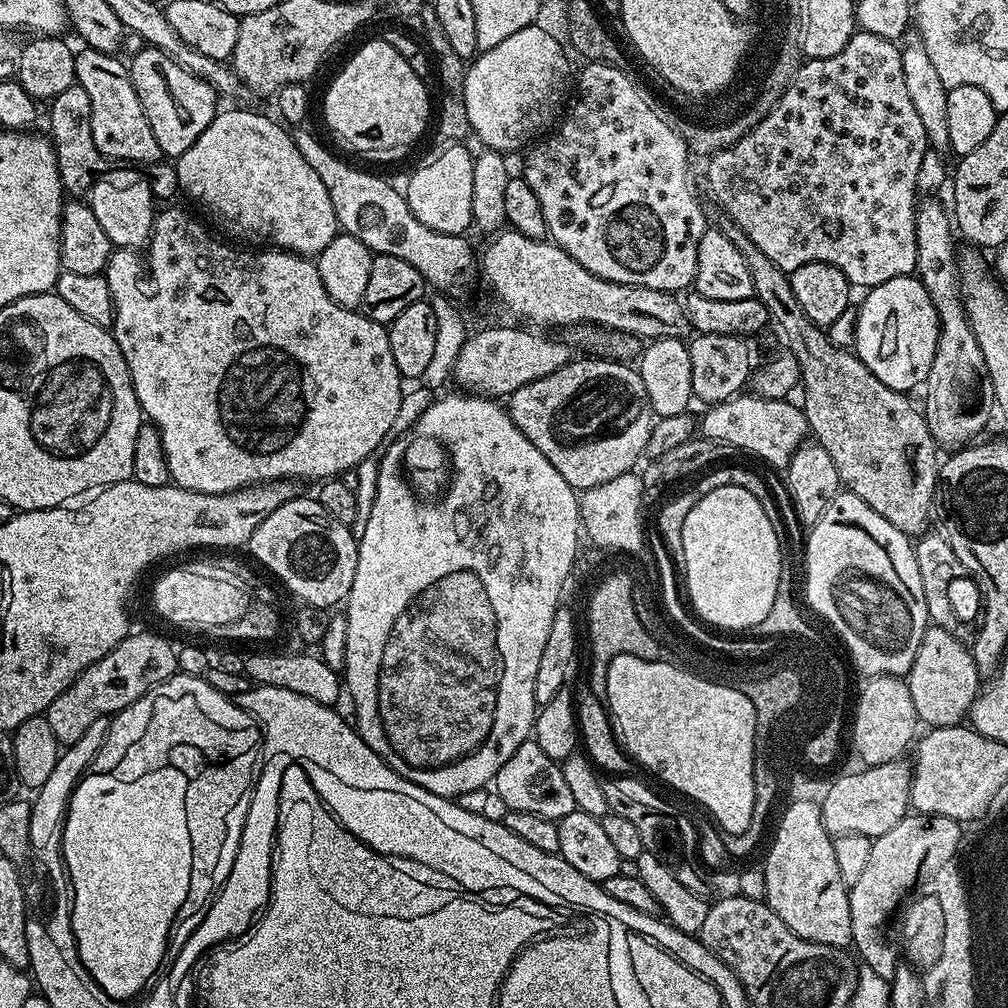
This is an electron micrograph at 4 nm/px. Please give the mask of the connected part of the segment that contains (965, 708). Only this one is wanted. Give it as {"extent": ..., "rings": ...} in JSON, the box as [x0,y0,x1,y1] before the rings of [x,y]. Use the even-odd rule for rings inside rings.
{"extent":[906,626,982,729],"rings":[[[935,626],[925,632],[906,679],[917,721],[921,725],[928,724],[924,726],[929,729],[957,727],[963,721],[960,719],[971,713],[972,703],[982,688],[982,677],[976,669],[971,647],[954,634]]]}

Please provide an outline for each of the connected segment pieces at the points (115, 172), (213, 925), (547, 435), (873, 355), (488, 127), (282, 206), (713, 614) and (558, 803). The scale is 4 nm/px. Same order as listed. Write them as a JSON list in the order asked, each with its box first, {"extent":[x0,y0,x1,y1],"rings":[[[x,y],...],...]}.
[{"extent":[86,166,156,250],"rings":[[[132,166],[109,169],[92,184],[86,198],[94,212],[94,218],[101,223],[102,230],[110,238],[113,247],[140,250],[151,241],[156,217],[156,199],[147,175],[141,169]]]},{"extent":[168,754,289,984],"rings":[[[272,754],[259,765],[250,798],[250,806],[246,814],[246,822],[242,826],[242,834],[234,858],[234,866],[230,866],[230,874],[224,885],[220,887],[220,891],[217,892],[216,899],[209,906],[208,912],[202,918],[198,930],[194,930],[194,934],[190,934],[186,946],[182,946],[178,958],[169,968],[168,973],[172,976],[172,984],[176,984],[176,980],[181,981],[181,977],[184,977],[184,972],[188,971],[189,965],[192,965],[196,956],[204,948],[207,948],[208,944],[216,943],[216,940],[240,932],[246,923],[254,920],[252,912],[256,908],[264,910],[267,907],[272,895],[276,834],[280,831],[282,776],[286,774],[289,763],[286,754]]]},{"extent":[506,359,654,490],"rings":[[[573,359],[571,364],[562,366],[562,370],[554,370],[554,374],[546,374],[546,378],[522,386],[506,400],[507,410],[518,430],[546,454],[550,466],[554,466],[569,486],[577,490],[593,488],[633,471],[641,463],[640,455],[643,457],[648,451],[654,423],[646,386],[642,386],[642,378],[635,367],[619,360],[584,359],[588,360]]]},{"extent":[855,275,939,394],"rings":[[[915,275],[890,278],[890,282],[882,282],[882,286],[867,289],[863,296],[864,301],[856,308],[855,356],[891,390],[908,394],[911,393],[911,388],[919,389],[930,372],[939,336],[939,316],[923,282]]]},{"extent":[464,23,570,154],"rings":[[[534,23],[528,28],[518,30],[518,34],[510,34],[510,38],[506,38],[498,46],[486,52],[480,52],[467,65],[464,82],[466,118],[470,118],[471,135],[477,136],[484,143],[481,145],[485,149],[511,154],[511,152],[518,151],[520,147],[523,149],[531,145],[537,137],[547,133],[557,123],[565,107],[564,91],[567,88],[569,91],[570,88],[568,60],[564,57],[565,45],[563,43],[560,45],[546,29],[540,27],[539,23]]]},{"extent":[174,108,338,258],"rings":[[[232,108],[229,112],[217,111],[216,116],[210,122],[210,126],[206,126],[206,130],[202,130],[202,134],[198,134],[198,142],[194,142],[194,146],[190,146],[190,150],[186,150],[186,154],[175,157],[174,163],[178,174],[178,182],[180,183],[180,192],[183,195],[188,195],[194,203],[201,204],[208,211],[209,218],[222,231],[229,232],[230,235],[237,236],[240,240],[273,240],[276,243],[273,245],[277,249],[294,252],[298,256],[315,258],[320,255],[322,250],[326,250],[330,238],[334,238],[338,234],[334,206],[330,202],[330,194],[326,194],[326,186],[322,186],[322,178],[318,178],[318,174],[314,174],[314,166],[310,166],[310,162],[306,162],[306,158],[302,158],[302,154],[298,150],[295,139],[290,135],[289,129],[281,126],[275,119],[273,120],[268,116],[263,116],[260,112],[247,112],[244,108]]]},{"extent":[682,485,780,629],"rings":[[[726,485],[701,495],[682,524],[683,572],[690,581],[690,598],[696,599],[701,613],[715,624],[748,624],[752,629],[762,621],[771,608],[772,598],[779,586],[780,536],[774,534],[774,524],[766,518],[766,510],[741,486]]]},{"extent":[494,738,577,822],"rings":[[[532,738],[524,740],[522,746],[518,746],[518,750],[506,758],[506,766],[502,766],[496,775],[494,792],[501,796],[509,810],[538,814],[547,820],[559,822],[566,814],[577,811],[560,764],[550,759],[542,751],[542,746],[538,746]]]}]

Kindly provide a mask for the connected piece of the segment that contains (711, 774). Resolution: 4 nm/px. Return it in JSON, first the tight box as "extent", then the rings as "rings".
{"extent":[606,656,755,837],"rings":[[[616,656],[608,664],[608,682],[606,685],[606,707],[611,715],[612,726],[616,729],[618,733],[618,739],[621,745],[623,745],[623,747],[626,749],[629,757],[634,758],[635,763],[637,760],[637,762],[640,763],[642,767],[649,768],[649,770],[652,771],[653,774],[656,776],[661,776],[661,778],[664,779],[670,787],[677,788],[677,790],[680,791],[682,795],[689,796],[689,798],[692,800],[697,800],[697,802],[700,803],[701,806],[704,807],[705,810],[713,816],[711,817],[711,819],[715,821],[715,823],[719,825],[719,827],[723,829],[723,831],[727,833],[729,837],[743,837],[745,835],[746,831],[748,830],[748,827],[751,824],[751,814],[753,813],[754,809],[755,794],[754,774],[752,773],[752,759],[754,759],[755,757],[755,710],[752,708],[750,698],[746,698],[745,694],[740,694],[738,690],[730,689],[730,687],[728,686],[712,684],[710,682],[701,682],[696,680],[690,674],[682,674],[681,672],[673,671],[668,666],[662,666],[659,660],[643,660],[642,658],[634,658],[633,656]]]}

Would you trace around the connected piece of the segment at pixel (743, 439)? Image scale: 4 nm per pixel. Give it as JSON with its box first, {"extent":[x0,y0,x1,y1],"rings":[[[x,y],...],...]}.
{"extent":[698,394,809,469],"rings":[[[737,394],[721,404],[711,405],[701,420],[698,432],[705,440],[718,440],[729,444],[741,453],[749,452],[760,460],[765,460],[772,468],[787,469],[790,458],[809,435],[808,422],[804,409],[791,404],[791,399],[770,400],[755,394]]]}

